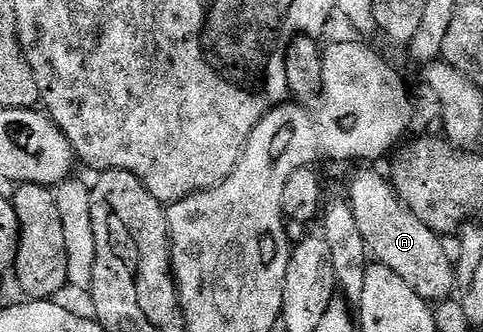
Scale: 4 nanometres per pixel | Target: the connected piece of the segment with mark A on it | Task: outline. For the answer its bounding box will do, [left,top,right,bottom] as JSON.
[348,167,456,303]

